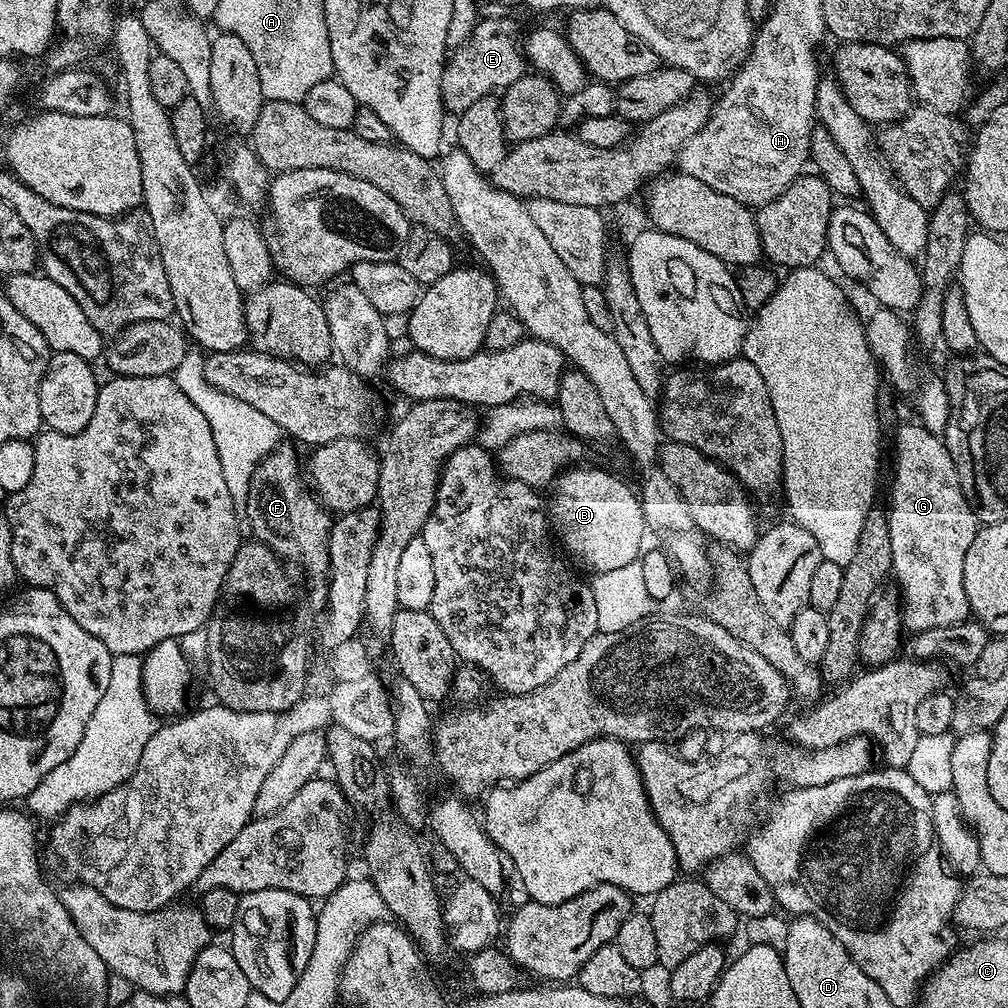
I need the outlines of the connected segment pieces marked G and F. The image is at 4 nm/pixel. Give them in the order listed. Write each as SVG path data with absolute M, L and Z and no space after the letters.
M919 422L904 424L896 432L896 461L892 464L892 489L888 492L886 511L890 526L891 575L900 583L898 596L902 601L903 627L915 634L963 624L970 613L962 570L966 566L966 550L970 550L970 542L974 542L978 531L978 521L962 490L947 444L937 433L927 432Z
M287 443L276 447L254 470L248 491L246 524L252 527L256 535L253 537L259 543L266 545L289 565L297 564L308 575L307 603L323 609L328 602L328 536L334 520L306 483L302 460L300 464L295 450L291 448L293 445Z

